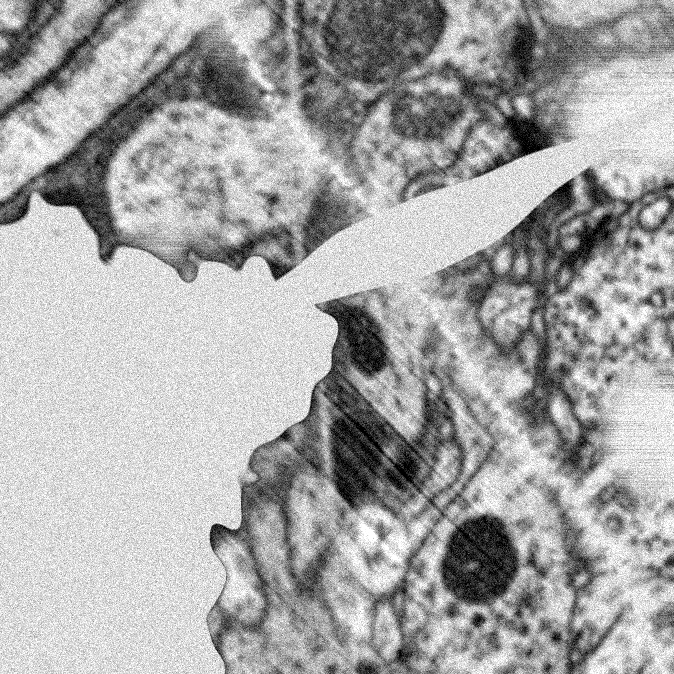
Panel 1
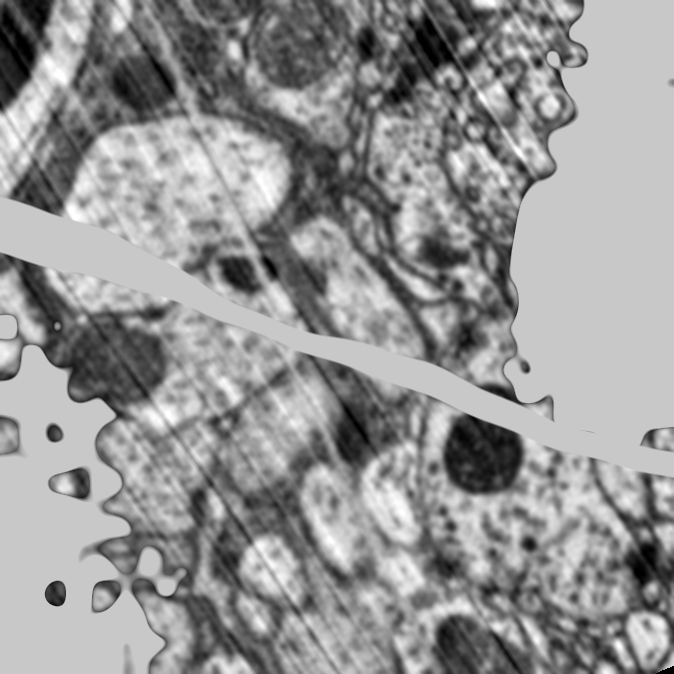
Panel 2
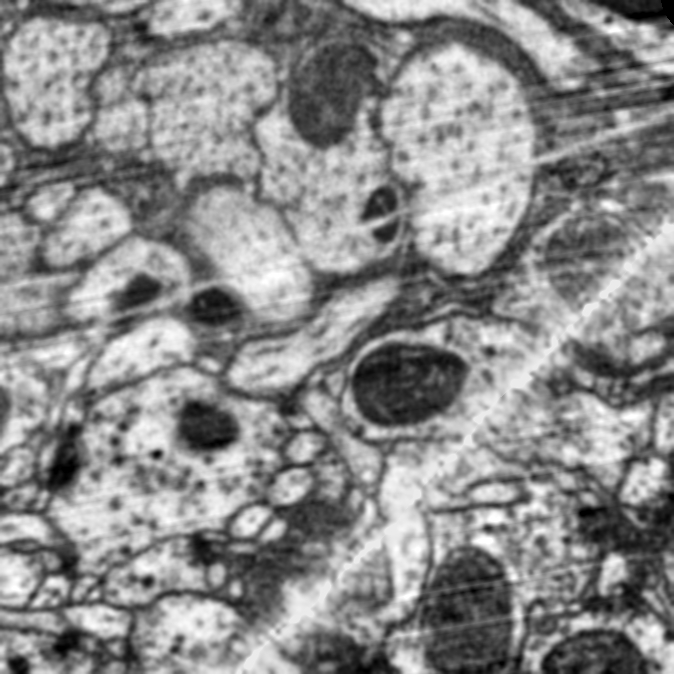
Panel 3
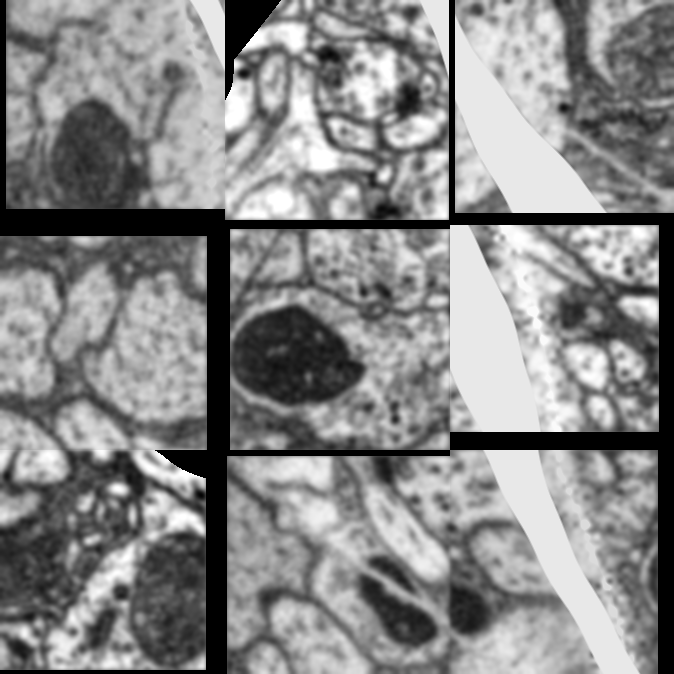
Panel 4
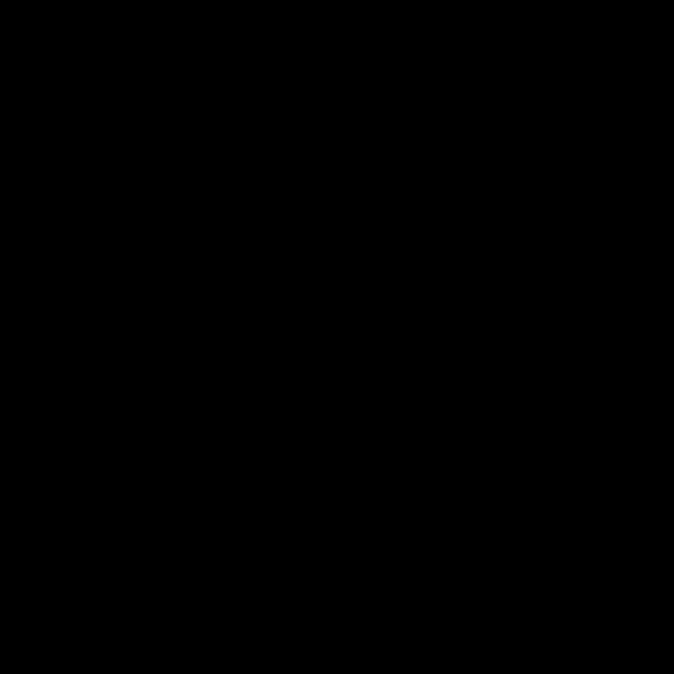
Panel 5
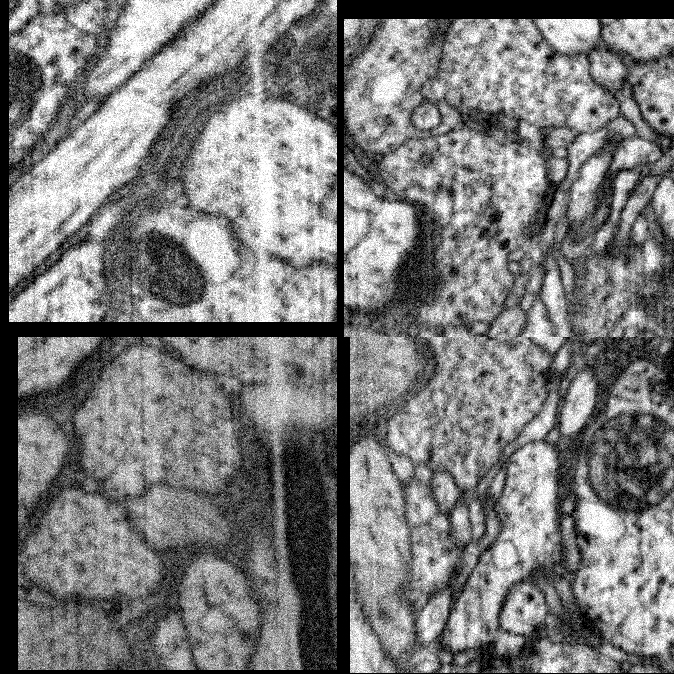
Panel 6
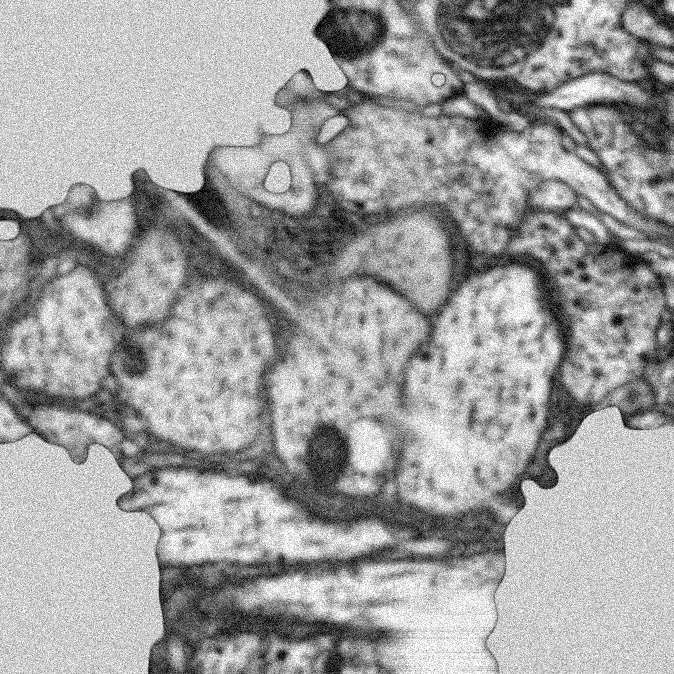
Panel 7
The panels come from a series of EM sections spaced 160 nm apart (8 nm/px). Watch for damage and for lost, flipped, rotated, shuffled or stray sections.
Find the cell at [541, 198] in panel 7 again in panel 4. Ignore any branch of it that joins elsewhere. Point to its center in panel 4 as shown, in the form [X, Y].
[284, 264]

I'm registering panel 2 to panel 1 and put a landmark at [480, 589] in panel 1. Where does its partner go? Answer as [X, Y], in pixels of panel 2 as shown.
[497, 478]

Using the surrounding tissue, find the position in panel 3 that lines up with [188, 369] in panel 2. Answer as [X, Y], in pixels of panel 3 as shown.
[319, 146]

